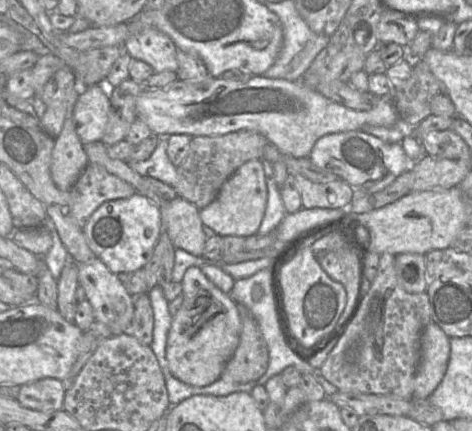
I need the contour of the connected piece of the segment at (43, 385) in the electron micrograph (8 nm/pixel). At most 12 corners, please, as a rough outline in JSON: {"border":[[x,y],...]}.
{"border":[[56,378],[21,386],[18,402],[38,411],[63,410],[66,389]]}

